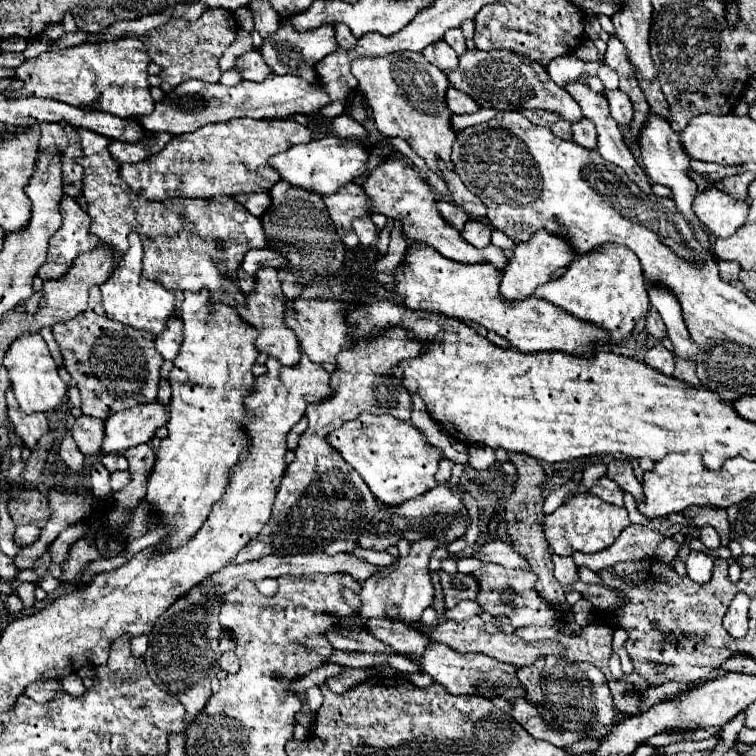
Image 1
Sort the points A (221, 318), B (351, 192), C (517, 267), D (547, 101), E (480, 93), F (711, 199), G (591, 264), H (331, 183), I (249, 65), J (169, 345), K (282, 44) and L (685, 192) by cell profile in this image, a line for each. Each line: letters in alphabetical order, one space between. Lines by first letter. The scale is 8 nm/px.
A
B
C
D E
F
G
H
I
J
K
L

